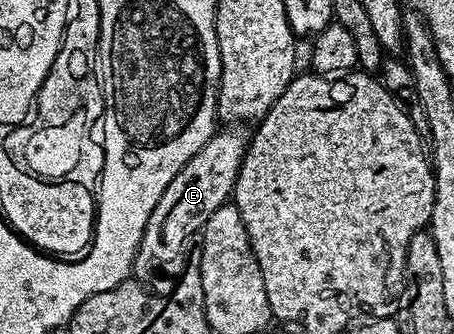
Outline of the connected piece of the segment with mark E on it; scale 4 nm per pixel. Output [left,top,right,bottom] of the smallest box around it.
[132,124,251,282]

